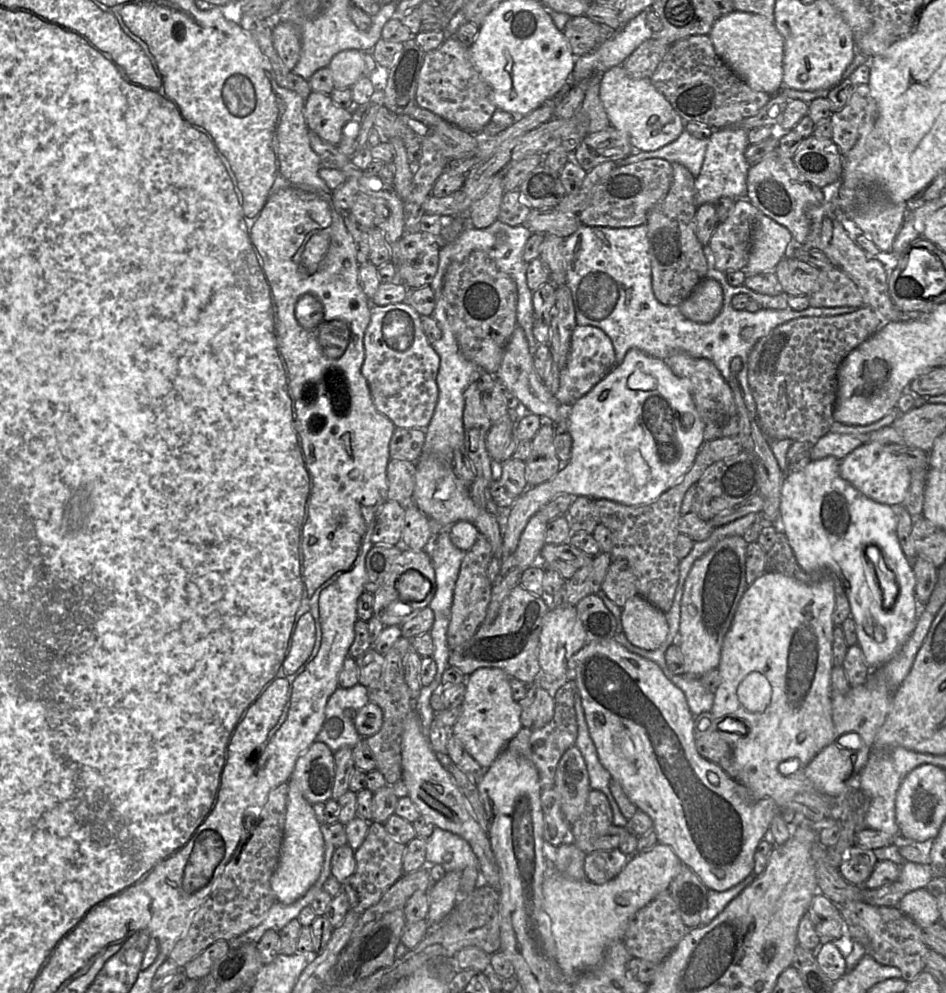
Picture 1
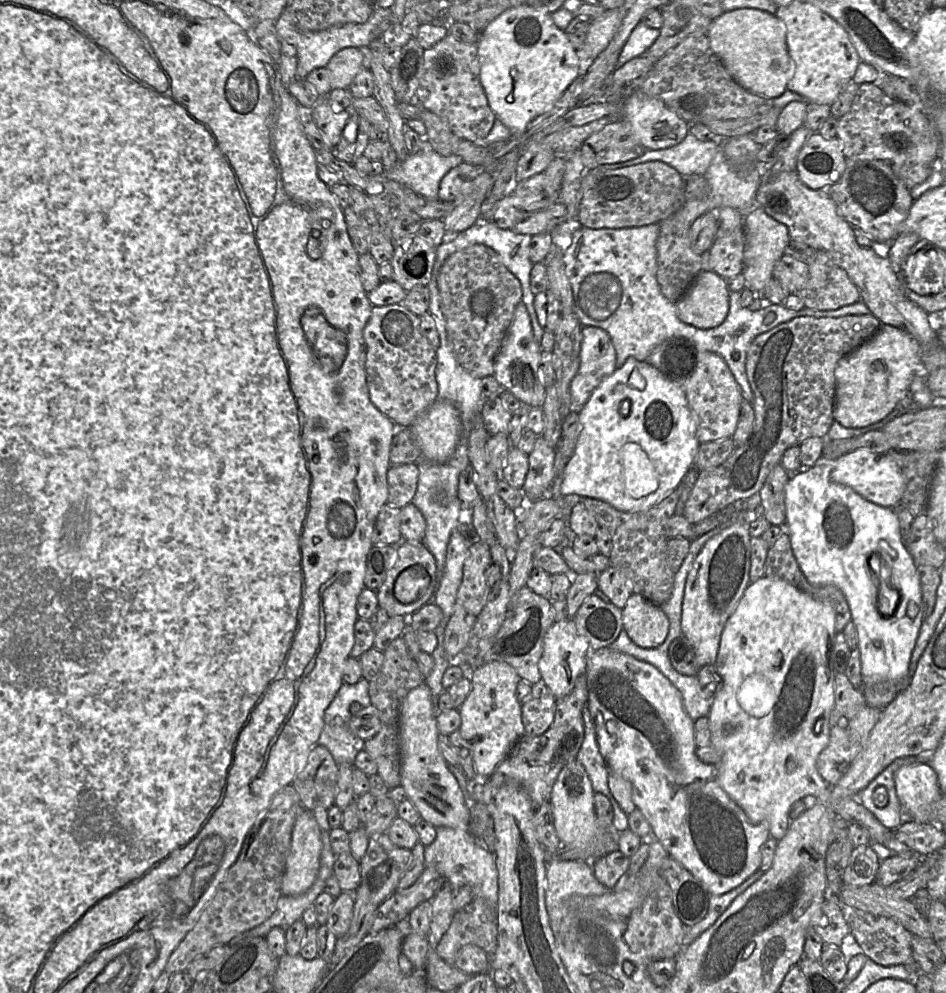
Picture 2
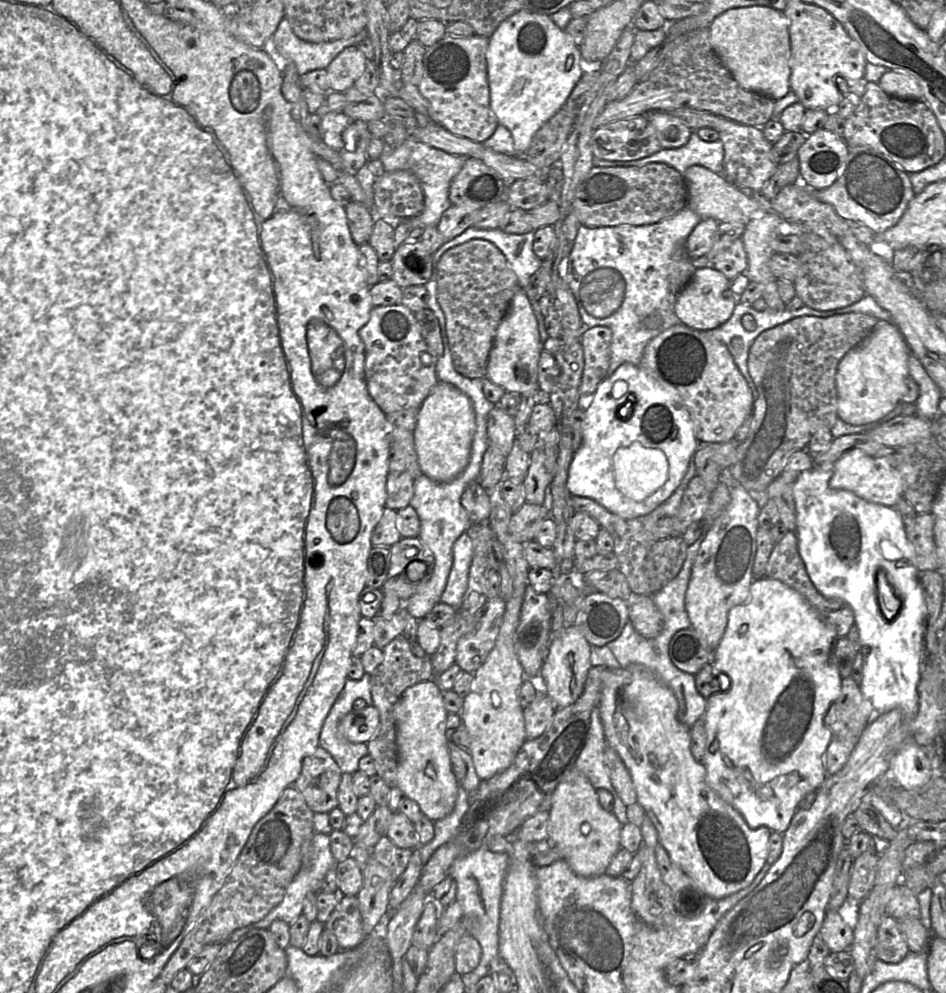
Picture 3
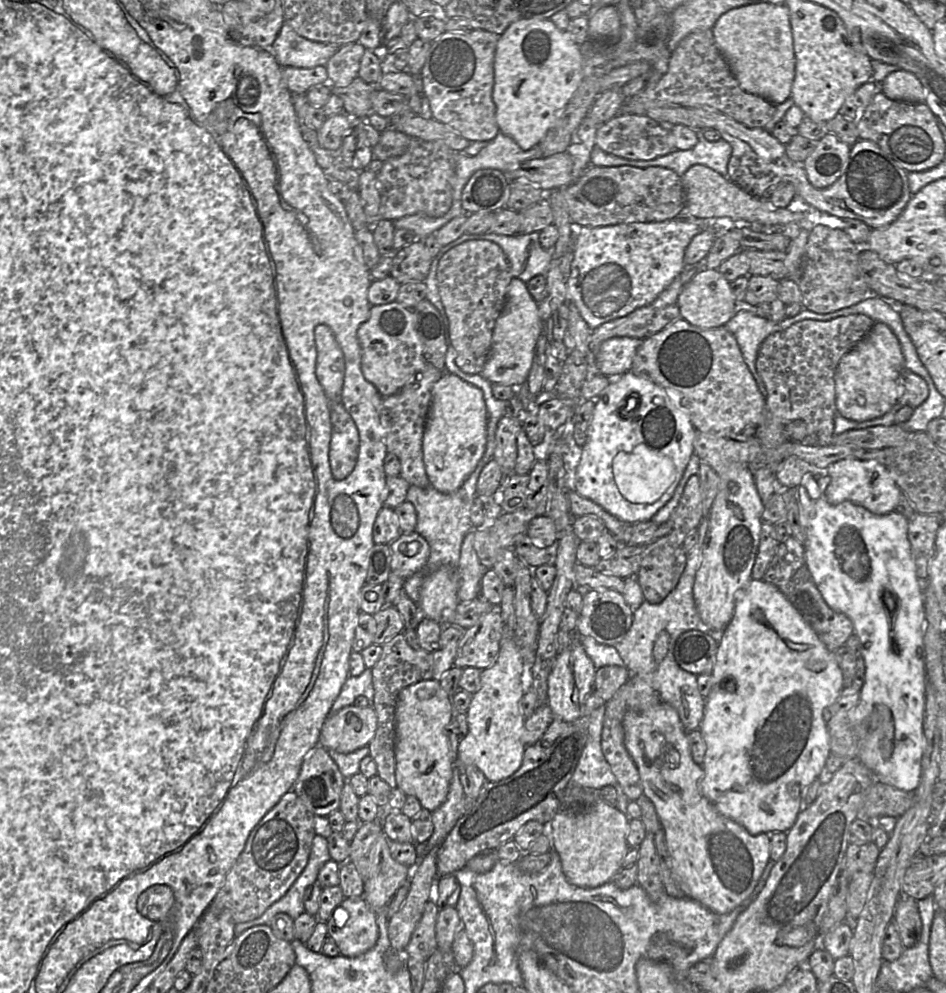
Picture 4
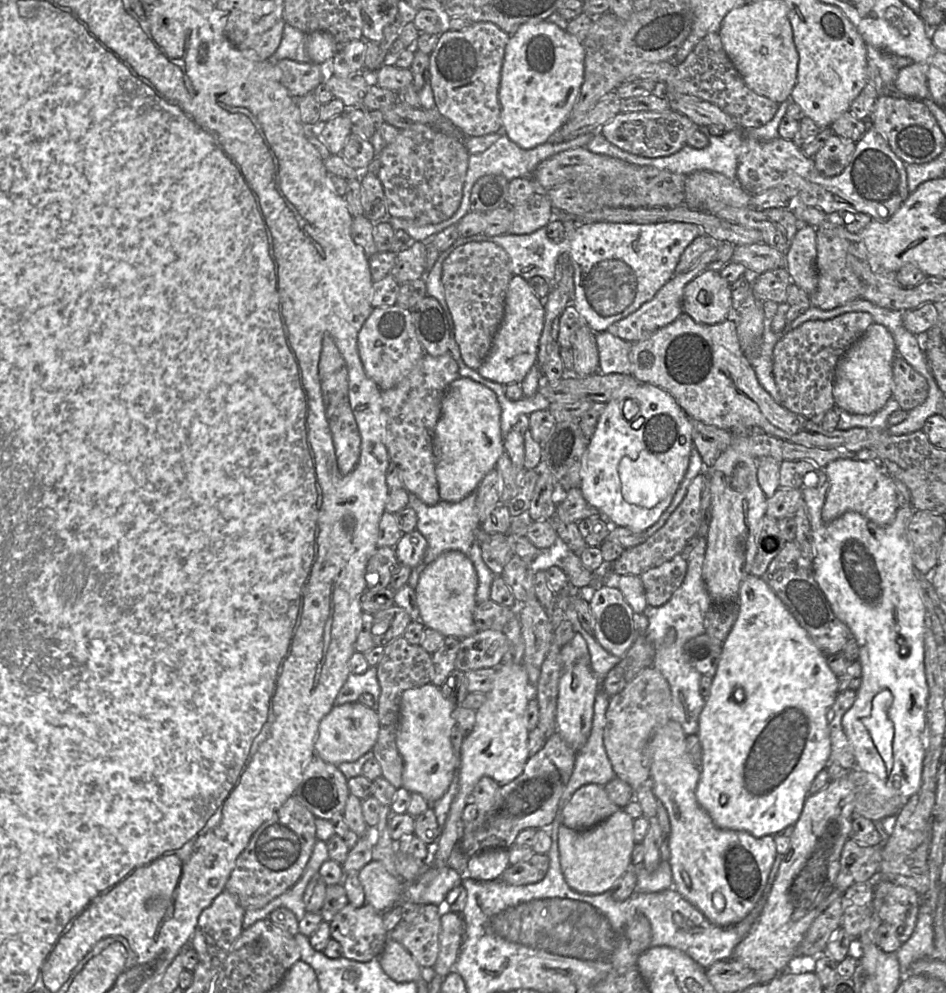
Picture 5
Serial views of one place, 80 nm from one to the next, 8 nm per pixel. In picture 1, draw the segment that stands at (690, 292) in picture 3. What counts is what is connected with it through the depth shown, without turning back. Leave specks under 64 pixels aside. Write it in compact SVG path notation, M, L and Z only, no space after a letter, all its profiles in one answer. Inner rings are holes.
M705 277L679 307L682 314L697 323L709 323L721 312L724 302L721 284Z

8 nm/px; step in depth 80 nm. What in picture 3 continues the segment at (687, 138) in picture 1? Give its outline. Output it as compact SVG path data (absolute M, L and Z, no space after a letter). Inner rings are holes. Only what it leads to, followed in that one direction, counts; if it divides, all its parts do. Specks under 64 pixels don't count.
M692 131L687 144L675 149L661 149L648 157L632 161L610 161L593 157L593 167L641 167L649 163L665 163L682 175L693 165L701 165L724 176L724 146L719 139L714 142L702 140Z

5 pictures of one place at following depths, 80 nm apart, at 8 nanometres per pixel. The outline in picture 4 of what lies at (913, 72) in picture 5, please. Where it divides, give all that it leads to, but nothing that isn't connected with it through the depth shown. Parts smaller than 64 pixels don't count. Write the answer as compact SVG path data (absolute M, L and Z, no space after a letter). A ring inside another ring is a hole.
M897 70L888 74L880 90L889 98L909 102L925 102L926 94L919 79L911 72Z

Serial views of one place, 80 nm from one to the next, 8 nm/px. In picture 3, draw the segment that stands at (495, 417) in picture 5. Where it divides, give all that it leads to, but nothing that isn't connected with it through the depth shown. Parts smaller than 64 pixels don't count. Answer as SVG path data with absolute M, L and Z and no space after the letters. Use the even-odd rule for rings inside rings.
M438 381L419 408L414 445L422 474L436 482L457 478L467 467L476 430L476 415L469 397L453 384Z

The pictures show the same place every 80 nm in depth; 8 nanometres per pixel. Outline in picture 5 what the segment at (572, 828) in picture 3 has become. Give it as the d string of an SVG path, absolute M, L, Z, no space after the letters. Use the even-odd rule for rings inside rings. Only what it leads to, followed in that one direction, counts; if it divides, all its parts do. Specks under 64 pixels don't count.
M622 809L599 824L585 830L573 830L561 824L558 830L559 860L567 885L582 894L609 891L618 878L632 868L631 855L635 846L634 819Z

